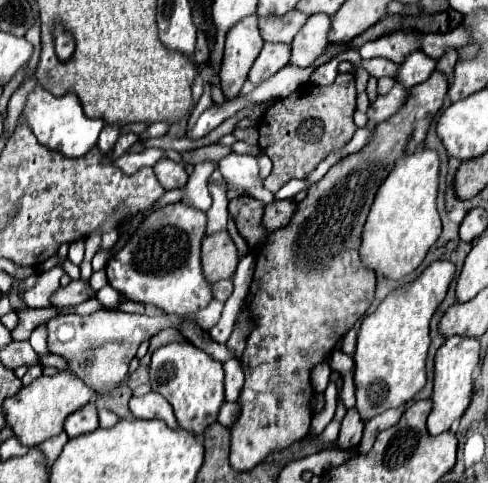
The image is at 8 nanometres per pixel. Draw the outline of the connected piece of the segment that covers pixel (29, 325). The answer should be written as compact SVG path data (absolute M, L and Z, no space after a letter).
M55 306L43 308L43 310L25 310L25 312L17 312L19 314L19 326L11 332L13 340L29 340L29 334L33 332L33 328L41 322L47 322L55 316L59 316L59 310Z

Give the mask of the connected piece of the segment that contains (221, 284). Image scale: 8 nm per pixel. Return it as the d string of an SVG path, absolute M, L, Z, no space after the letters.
M219 280L219 282L211 284L211 290L213 290L213 298L215 300L225 302L233 292L233 282L231 280Z

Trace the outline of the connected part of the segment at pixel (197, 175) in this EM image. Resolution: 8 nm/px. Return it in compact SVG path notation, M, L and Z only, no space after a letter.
M211 162L195 166L195 170L189 176L189 182L185 186L185 198L183 198L185 204L191 204L203 212L207 212L211 208L211 194L207 190L207 180L213 170L215 170L215 164L211 164Z

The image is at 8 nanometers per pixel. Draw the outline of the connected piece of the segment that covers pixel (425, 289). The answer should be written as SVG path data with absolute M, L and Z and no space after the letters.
M437 260L423 270L423 274L387 294L373 314L367 314L359 328L359 342L353 356L355 382L355 410L363 422L373 416L407 404L427 380L425 358L429 348L429 320L443 302L447 288L455 276L455 266L447 260Z

